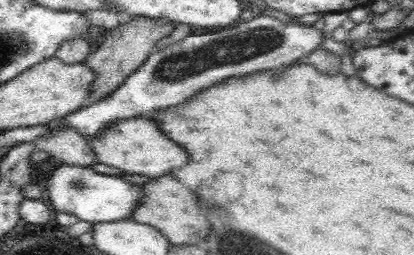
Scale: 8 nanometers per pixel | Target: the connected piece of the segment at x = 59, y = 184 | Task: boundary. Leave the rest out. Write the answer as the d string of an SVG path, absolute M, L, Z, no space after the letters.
M66 163L52 169L50 175L44 180L46 193L48 193L47 205L53 213L68 213L74 215L79 221L118 222L128 219L141 205L144 197L144 188L121 180L118 176L100 174L90 168Z

